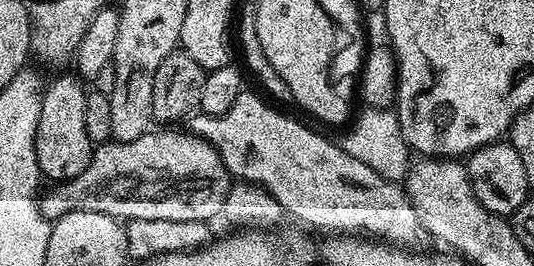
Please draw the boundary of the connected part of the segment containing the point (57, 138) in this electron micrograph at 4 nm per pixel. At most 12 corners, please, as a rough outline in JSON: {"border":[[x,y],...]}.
{"border":[[76,73],[44,87],[37,163],[50,183],[87,168],[87,90]]}

